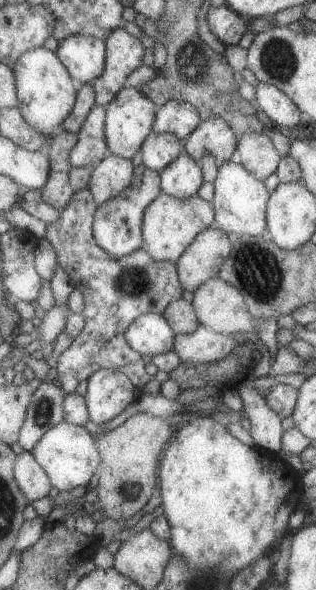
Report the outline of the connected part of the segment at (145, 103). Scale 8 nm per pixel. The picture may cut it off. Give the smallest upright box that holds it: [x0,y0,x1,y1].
[105,87,157,159]

